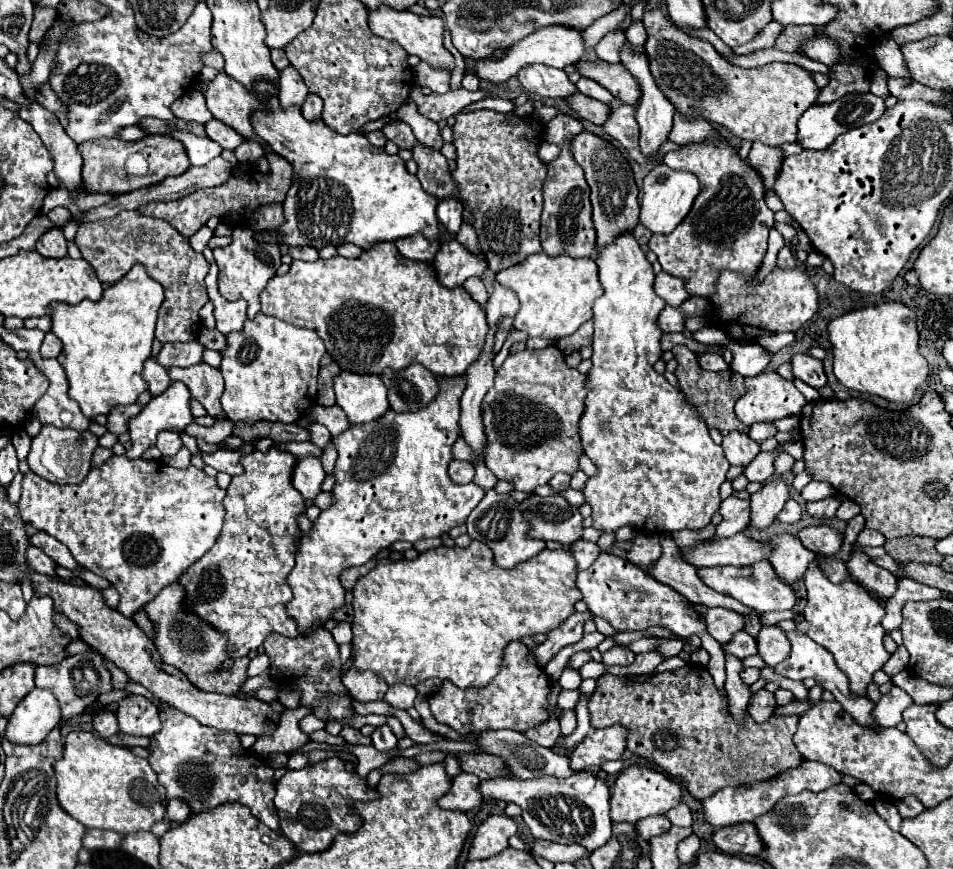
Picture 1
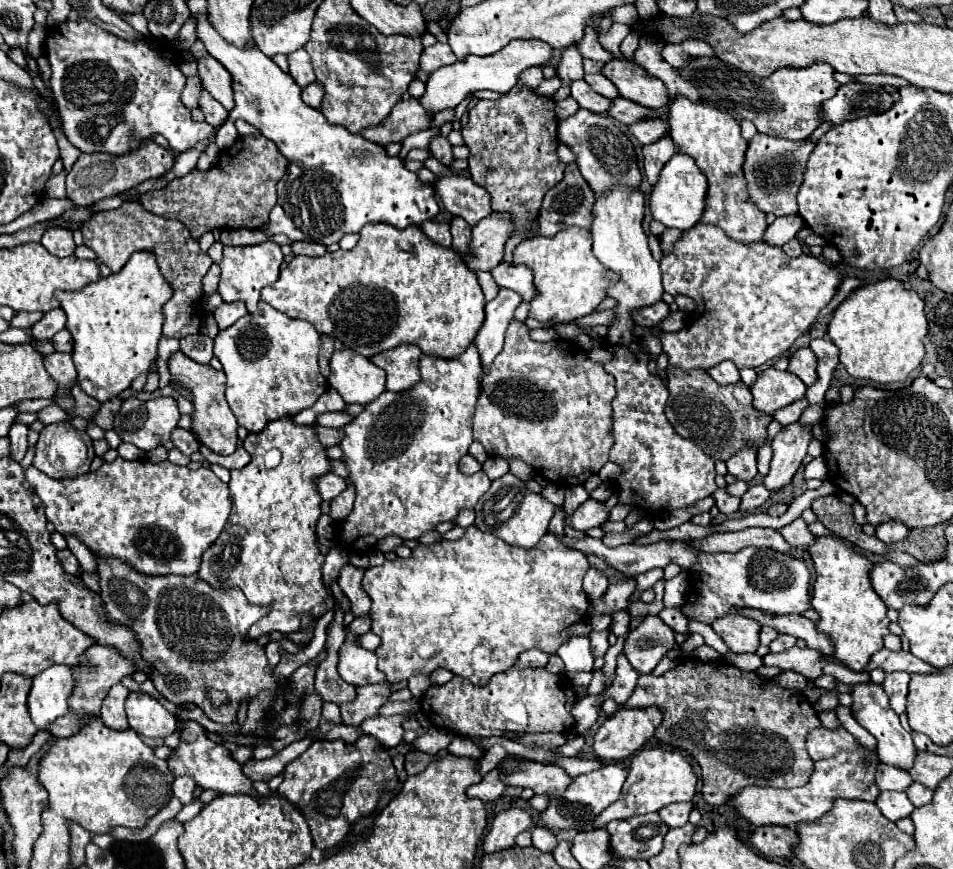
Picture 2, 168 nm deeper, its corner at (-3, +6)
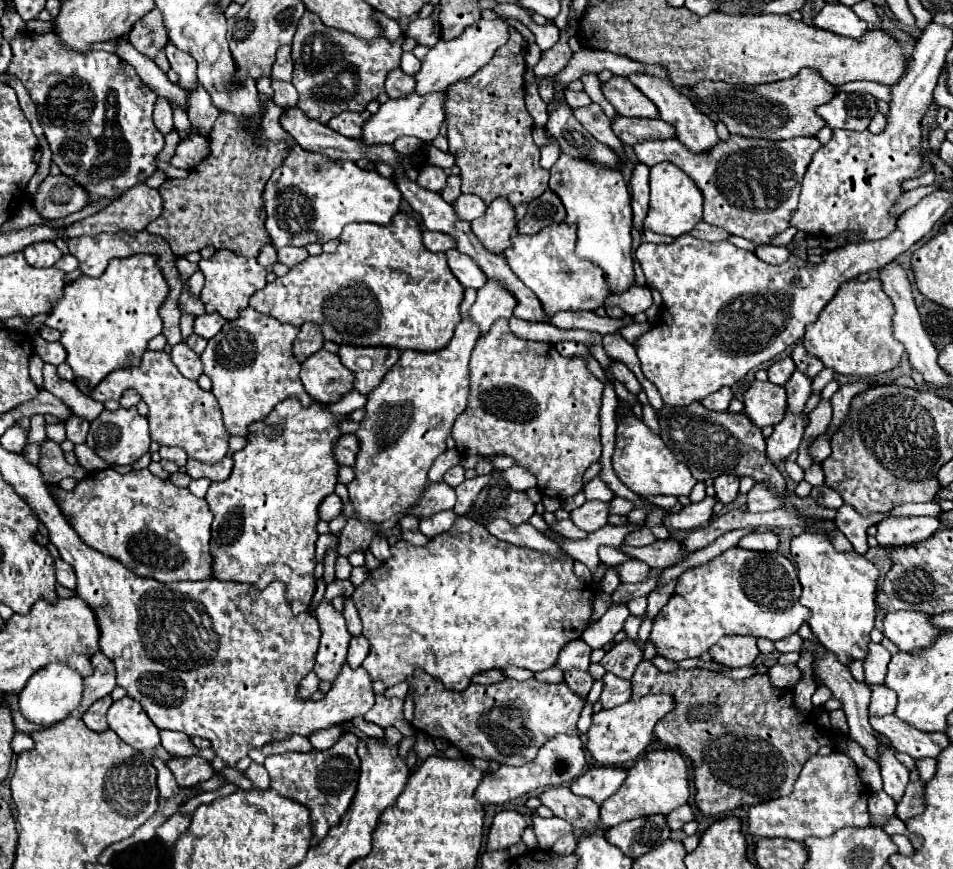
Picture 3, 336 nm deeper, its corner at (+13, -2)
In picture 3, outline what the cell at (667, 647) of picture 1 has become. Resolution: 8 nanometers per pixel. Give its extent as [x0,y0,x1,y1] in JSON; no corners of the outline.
[600,638,644,680]

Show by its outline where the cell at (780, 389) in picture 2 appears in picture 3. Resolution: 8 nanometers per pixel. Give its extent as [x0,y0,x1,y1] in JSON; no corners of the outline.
[744,382,786,426]

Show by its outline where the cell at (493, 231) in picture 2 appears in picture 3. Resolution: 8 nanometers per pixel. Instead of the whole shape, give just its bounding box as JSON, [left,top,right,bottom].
[472,198,514,254]

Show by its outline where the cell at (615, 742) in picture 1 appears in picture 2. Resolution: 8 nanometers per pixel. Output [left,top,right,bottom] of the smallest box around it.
[594,706,662,760]

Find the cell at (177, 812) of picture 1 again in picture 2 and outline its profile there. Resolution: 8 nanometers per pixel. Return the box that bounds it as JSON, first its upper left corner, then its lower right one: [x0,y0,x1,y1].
[172,776,196,804]

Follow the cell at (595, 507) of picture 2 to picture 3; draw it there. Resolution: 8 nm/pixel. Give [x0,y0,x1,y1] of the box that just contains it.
[570,502,608,532]

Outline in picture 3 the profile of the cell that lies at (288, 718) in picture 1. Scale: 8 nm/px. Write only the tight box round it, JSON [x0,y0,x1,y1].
[166,756,214,788]

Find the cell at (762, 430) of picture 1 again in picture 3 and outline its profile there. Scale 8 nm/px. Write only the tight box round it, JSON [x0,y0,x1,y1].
[784,372,812,412]

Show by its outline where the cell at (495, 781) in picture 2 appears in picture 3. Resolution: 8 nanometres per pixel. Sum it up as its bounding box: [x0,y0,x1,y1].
[474,700,592,806]

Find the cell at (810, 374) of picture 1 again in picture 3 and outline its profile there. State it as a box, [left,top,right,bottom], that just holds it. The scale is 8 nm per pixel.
[768,356,796,386]

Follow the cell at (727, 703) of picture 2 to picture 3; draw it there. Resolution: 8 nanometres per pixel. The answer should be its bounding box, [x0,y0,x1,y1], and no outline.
[632,660,836,816]

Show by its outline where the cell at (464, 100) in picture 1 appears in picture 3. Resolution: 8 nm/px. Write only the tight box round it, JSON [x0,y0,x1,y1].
[328,110,372,138]

